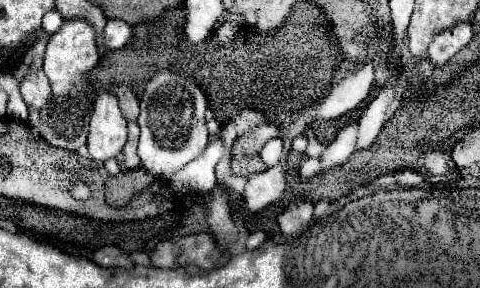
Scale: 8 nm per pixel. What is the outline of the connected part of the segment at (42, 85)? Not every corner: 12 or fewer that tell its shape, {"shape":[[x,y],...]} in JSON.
{"shape":[[43,69],[25,75],[21,95],[41,109],[51,93]]}

